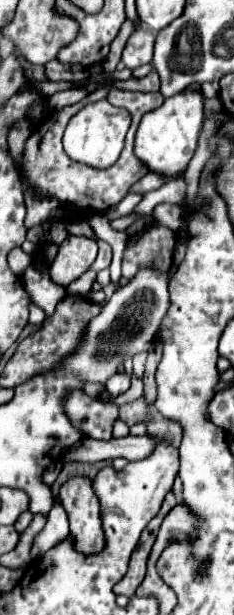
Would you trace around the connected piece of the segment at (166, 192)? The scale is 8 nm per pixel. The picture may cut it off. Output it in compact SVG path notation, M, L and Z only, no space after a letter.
M177 179L177 181L171 181L171 183L163 185L157 191L145 193L143 201L133 209L133 213L151 215L153 209L155 209L155 205L159 205L159 203L181 203L183 197L185 197L185 181Z

